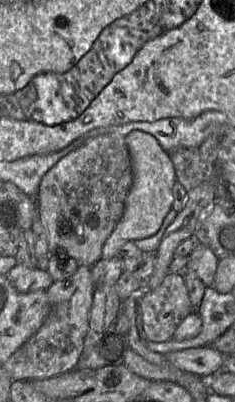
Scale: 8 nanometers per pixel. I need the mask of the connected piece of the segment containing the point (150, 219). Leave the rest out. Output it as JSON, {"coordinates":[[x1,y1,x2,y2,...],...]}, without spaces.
{"coordinates":[[132,130,126,136,126,142,132,161,133,180,126,197,122,217,103,246,101,257,104,259,111,259,119,256,122,246,128,241,143,239,157,233,162,226,164,218,172,209,173,204,172,188,177,179,169,152,162,148,153,135,141,130]]}

